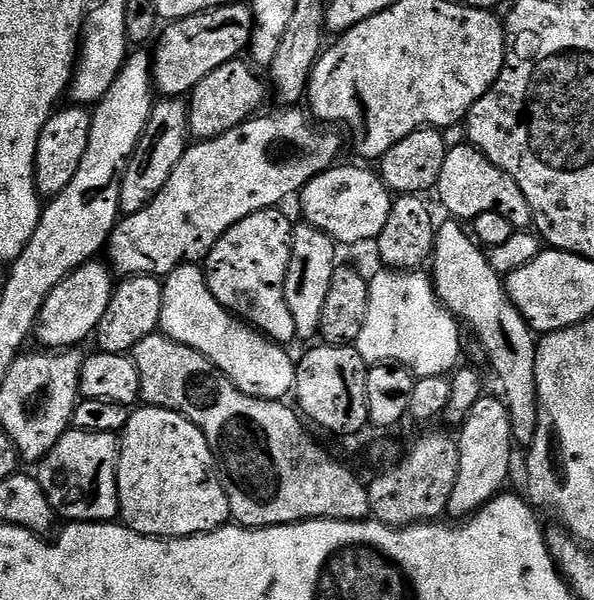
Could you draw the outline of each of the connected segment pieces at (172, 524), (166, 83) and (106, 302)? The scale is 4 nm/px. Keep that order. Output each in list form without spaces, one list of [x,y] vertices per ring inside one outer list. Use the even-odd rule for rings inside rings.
[[[140,406],[129,415],[124,431],[118,436],[116,485],[120,503],[119,519],[127,528],[143,536],[200,536],[203,532],[225,527],[232,515],[228,495],[218,475],[217,462],[212,457],[202,430],[182,414],[165,408]]]
[[[230,2],[209,12],[173,20],[159,33],[154,44],[152,78],[155,91],[164,98],[187,97],[210,70],[218,70],[218,66],[237,59],[243,53],[240,51],[243,48],[245,51],[251,43],[252,9],[247,3]]]
[[[89,262],[74,269],[65,280],[58,282],[58,286],[54,286],[54,290],[50,290],[34,329],[34,340],[40,343],[37,345],[41,349],[72,350],[95,333],[98,322],[102,322],[102,314],[106,314],[106,306],[110,306],[114,287],[109,265],[96,263],[100,262]]]

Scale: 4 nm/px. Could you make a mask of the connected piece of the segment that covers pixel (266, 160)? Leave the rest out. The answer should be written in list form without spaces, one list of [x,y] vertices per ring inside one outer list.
[[[288,106],[283,110],[276,111],[280,112],[274,113],[273,116],[264,116],[265,114],[257,115],[251,120],[247,120],[245,124],[239,124],[234,130],[230,130],[218,138],[214,138],[213,140],[201,140],[185,148],[184,157],[178,162],[178,166],[174,166],[174,174],[170,174],[170,179],[166,182],[166,186],[162,186],[162,190],[152,199],[150,206],[146,206],[142,210],[138,210],[129,216],[124,216],[123,219],[117,223],[106,245],[107,263],[111,265],[117,273],[120,271],[119,275],[121,277],[159,276],[163,278],[167,276],[169,272],[173,272],[179,264],[203,261],[205,257],[207,257],[208,251],[218,242],[218,238],[222,238],[222,234],[226,234],[226,230],[230,230],[238,222],[242,222],[242,218],[250,218],[250,214],[258,214],[267,208],[283,205],[282,202],[287,196],[295,197],[300,189],[305,188],[315,176],[322,174],[326,170],[337,167],[339,160],[336,159],[340,156],[340,136],[336,132],[339,131],[317,122],[300,106]]]

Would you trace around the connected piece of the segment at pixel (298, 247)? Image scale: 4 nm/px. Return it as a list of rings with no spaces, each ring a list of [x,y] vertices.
[[[300,222],[292,230],[292,253],[290,266],[284,283],[286,306],[290,306],[290,314],[294,314],[294,326],[297,337],[302,341],[315,337],[322,322],[322,306],[326,302],[326,294],[330,291],[330,278],[334,278],[334,270],[338,267],[336,260],[338,245],[332,237],[307,222]]]

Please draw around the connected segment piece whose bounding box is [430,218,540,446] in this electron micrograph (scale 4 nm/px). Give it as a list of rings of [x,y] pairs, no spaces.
[[[455,218],[445,221],[436,229],[436,247],[430,261],[430,279],[436,286],[436,297],[457,321],[468,323],[473,334],[480,339],[504,391],[502,399],[510,414],[513,441],[517,445],[531,445],[540,425],[536,381],[537,333],[532,331],[522,314],[518,314],[514,302],[510,302],[501,273],[492,269],[485,249],[473,239],[469,229]]]

